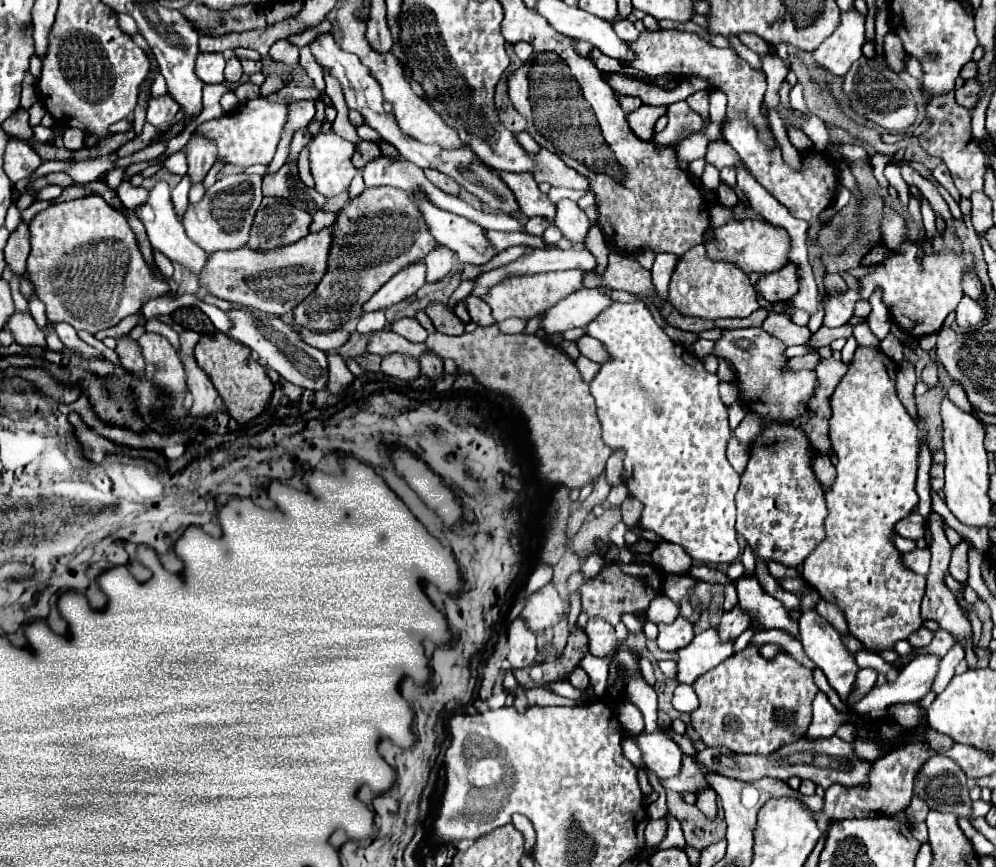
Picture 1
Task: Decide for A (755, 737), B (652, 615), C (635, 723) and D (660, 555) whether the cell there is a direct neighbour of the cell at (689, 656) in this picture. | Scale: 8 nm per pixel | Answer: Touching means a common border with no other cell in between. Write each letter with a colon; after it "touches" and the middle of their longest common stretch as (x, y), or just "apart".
A: touches (713, 667)
B: apart
C: apart
D: apart

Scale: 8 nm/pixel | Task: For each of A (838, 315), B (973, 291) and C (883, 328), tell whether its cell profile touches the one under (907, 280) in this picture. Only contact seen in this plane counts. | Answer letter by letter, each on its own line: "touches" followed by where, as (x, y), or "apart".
A: touches (861, 291)
B: touches (962, 276)
C: touches (883, 301)

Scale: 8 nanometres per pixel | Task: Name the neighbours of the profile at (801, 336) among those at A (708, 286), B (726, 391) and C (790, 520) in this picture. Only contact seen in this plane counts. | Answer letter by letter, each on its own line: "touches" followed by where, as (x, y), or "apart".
A: touches (757, 301)
B: apart
C: touches (774, 336)

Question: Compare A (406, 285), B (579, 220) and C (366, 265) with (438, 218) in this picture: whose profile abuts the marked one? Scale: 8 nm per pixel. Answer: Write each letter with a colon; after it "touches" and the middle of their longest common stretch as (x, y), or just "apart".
A: apart
B: apart
C: touches (423, 219)

